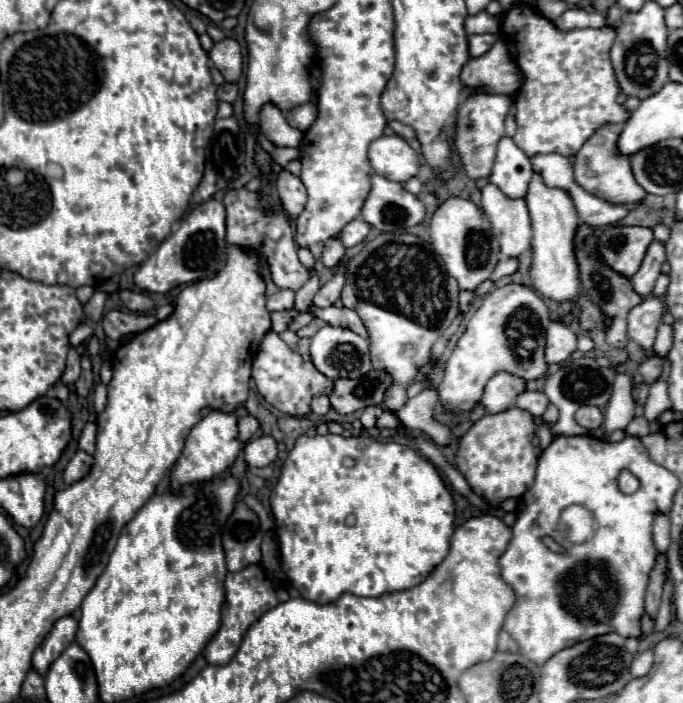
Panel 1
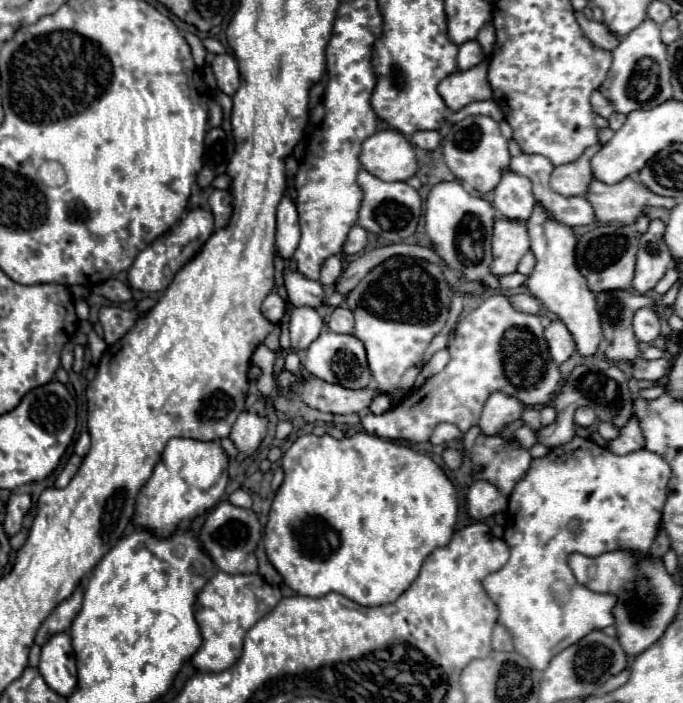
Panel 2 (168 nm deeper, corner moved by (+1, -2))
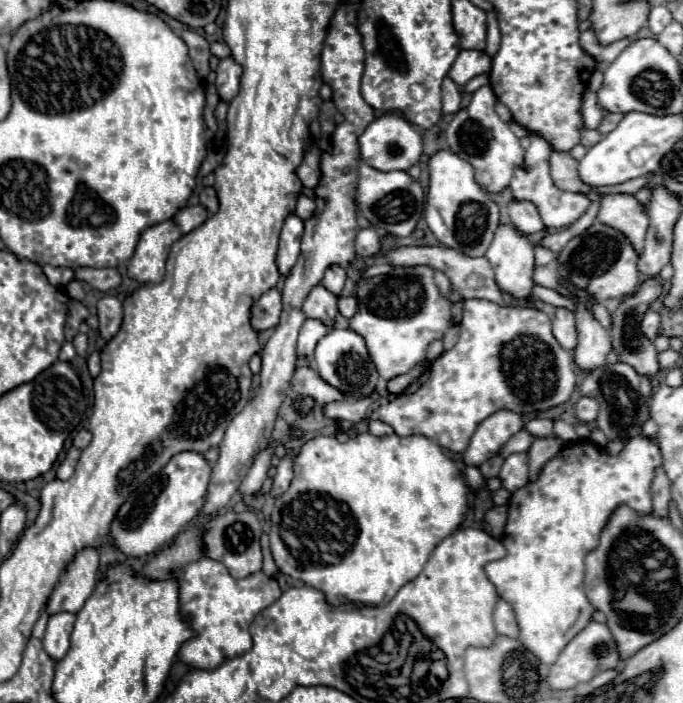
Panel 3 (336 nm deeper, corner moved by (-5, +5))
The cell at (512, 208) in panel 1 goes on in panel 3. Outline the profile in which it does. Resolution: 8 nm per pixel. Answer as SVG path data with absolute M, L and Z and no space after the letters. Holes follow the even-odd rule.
M499 225L495 239L487 249L489 263L495 269L495 281L501 291L517 299L529 299L533 287L533 245L513 225Z

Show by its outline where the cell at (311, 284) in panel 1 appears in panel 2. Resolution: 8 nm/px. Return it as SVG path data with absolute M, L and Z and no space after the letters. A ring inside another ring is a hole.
M293 308L291 314L291 350L307 350L321 334L323 320L313 308Z

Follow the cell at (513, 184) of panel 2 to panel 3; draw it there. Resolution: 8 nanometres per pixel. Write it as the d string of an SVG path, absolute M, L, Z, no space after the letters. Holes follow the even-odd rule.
M513 199L507 209L509 209L511 223L513 223L521 233L531 235L531 233L543 229L543 221L541 221L541 217L539 217L539 211L537 211L535 203Z

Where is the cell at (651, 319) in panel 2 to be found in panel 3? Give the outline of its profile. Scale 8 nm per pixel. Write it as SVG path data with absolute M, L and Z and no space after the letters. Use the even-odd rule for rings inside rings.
M647 311L645 313L645 317L643 317L643 321L641 321L641 331L649 337L649 339L653 339L657 333L659 333L659 327L661 327L661 317L659 317L659 313L655 313L655 311Z

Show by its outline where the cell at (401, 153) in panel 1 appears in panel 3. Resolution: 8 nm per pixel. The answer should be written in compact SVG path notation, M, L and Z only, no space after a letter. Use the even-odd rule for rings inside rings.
M387 113L379 119L375 119L359 137L359 149L361 149L361 159L367 161L371 167L379 171L407 171L411 165L415 165L421 157L421 135L411 127L409 121L405 121L399 115Z

